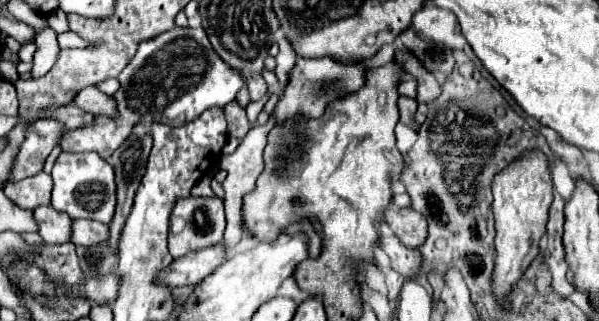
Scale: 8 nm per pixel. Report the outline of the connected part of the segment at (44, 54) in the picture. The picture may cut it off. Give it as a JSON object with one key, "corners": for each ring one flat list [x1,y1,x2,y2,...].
{"corners":[[45,28,41,32,37,32,35,38,37,44,37,52,33,56,33,78,41,78,45,76,53,64,57,62,57,52,59,52,59,42,57,42,57,34,53,28]]}

